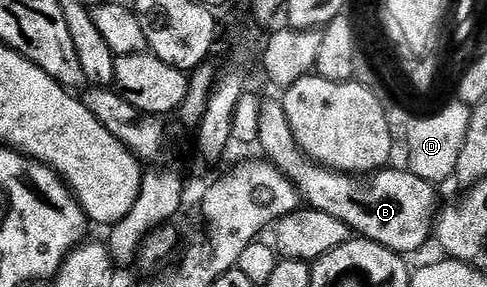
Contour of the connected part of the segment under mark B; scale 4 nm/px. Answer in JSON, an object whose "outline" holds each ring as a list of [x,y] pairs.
{"outline":[[[268,98],[262,102],[258,144],[265,154],[262,156],[293,182],[298,196],[304,202],[306,199],[309,202],[306,204],[312,210],[339,217],[339,221],[346,223],[360,238],[370,239],[372,243],[378,243],[407,257],[434,234],[435,212],[439,207],[437,195],[433,192],[436,191],[434,184],[408,169],[382,169],[360,177],[350,177],[313,162],[295,141],[293,130],[285,116],[284,102],[277,100],[276,103]]]}

